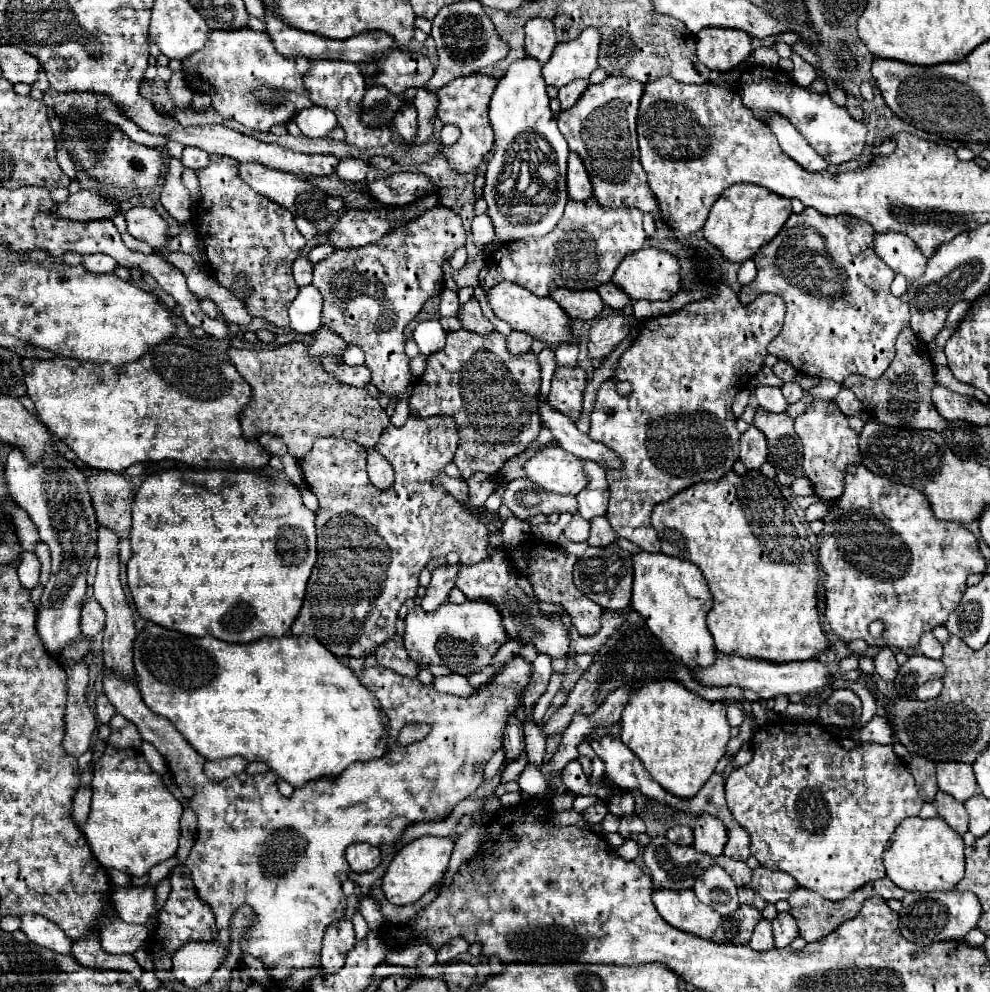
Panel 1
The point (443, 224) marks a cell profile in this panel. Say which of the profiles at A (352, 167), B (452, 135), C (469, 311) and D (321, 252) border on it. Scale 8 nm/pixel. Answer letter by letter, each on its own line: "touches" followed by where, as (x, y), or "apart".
A: apart
B: apart
C: apart
D: touches (326, 256)

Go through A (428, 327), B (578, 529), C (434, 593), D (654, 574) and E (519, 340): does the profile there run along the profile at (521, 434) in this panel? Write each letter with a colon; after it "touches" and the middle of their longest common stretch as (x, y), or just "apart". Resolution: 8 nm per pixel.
A: touches (441, 347)
B: apart
C: apart
D: apart
E: touches (513, 353)

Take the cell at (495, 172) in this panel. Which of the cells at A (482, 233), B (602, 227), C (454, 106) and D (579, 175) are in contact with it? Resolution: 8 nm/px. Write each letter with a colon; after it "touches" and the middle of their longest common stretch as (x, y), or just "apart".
A: touches (492, 226)
B: touches (541, 235)
C: touches (488, 115)
D: touches (565, 175)

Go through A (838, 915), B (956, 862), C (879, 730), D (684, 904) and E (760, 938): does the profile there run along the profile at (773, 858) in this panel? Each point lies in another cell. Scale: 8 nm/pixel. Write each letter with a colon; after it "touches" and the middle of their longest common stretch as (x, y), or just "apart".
A: touches (843, 899)
B: touches (890, 840)
C: touches (877, 743)
D: apart
E: apart

